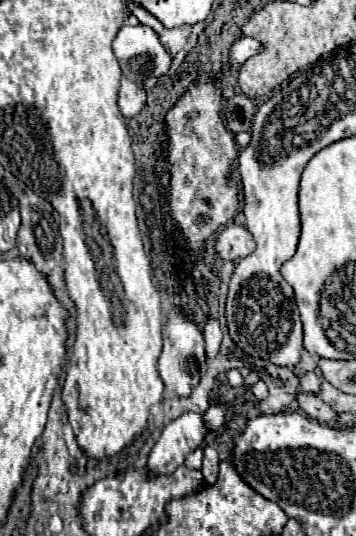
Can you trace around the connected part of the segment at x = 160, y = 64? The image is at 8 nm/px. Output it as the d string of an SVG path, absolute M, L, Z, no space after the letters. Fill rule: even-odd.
M142 24L122 26L118 36L112 42L112 48L114 48L114 54L116 54L118 62L120 62L120 68L122 68L124 76L130 74L130 80L134 80L138 84L142 84L148 78L164 76L168 72L168 68L170 68L170 62L172 62L170 54L166 52L166 48L158 40L158 34L152 28L142 26Z

